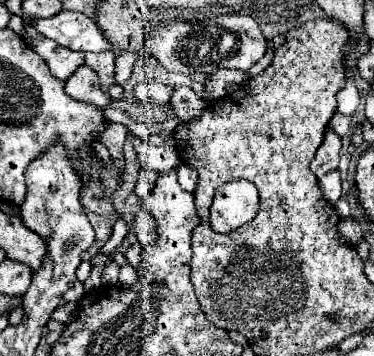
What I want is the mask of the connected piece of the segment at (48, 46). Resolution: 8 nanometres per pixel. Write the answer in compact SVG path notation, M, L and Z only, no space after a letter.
M29 26L25 36L29 38L31 48L47 62L51 74L59 80L67 80L73 74L73 70L83 64L83 52L75 52L59 44L53 44L53 40L45 40L45 36L37 36L37 32L33 32L33 28Z

